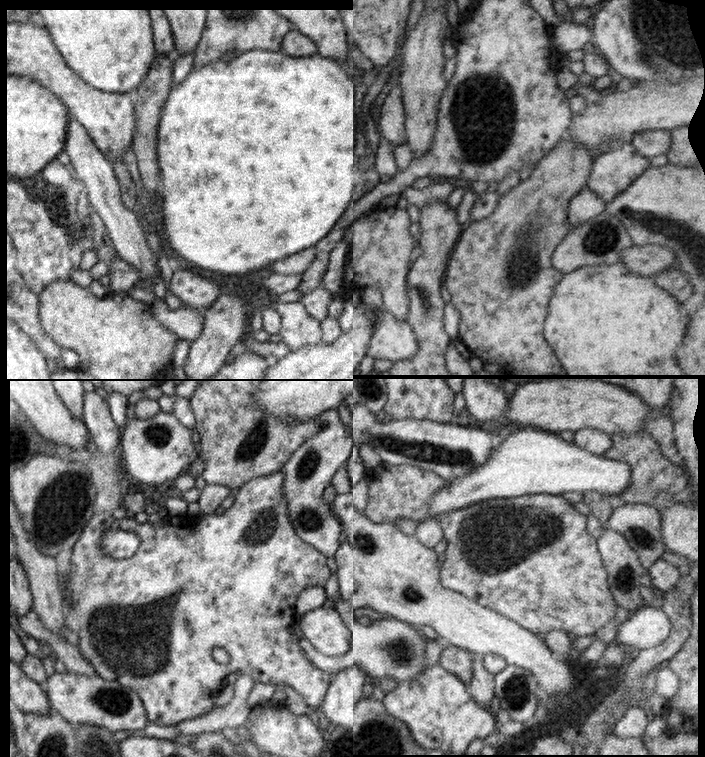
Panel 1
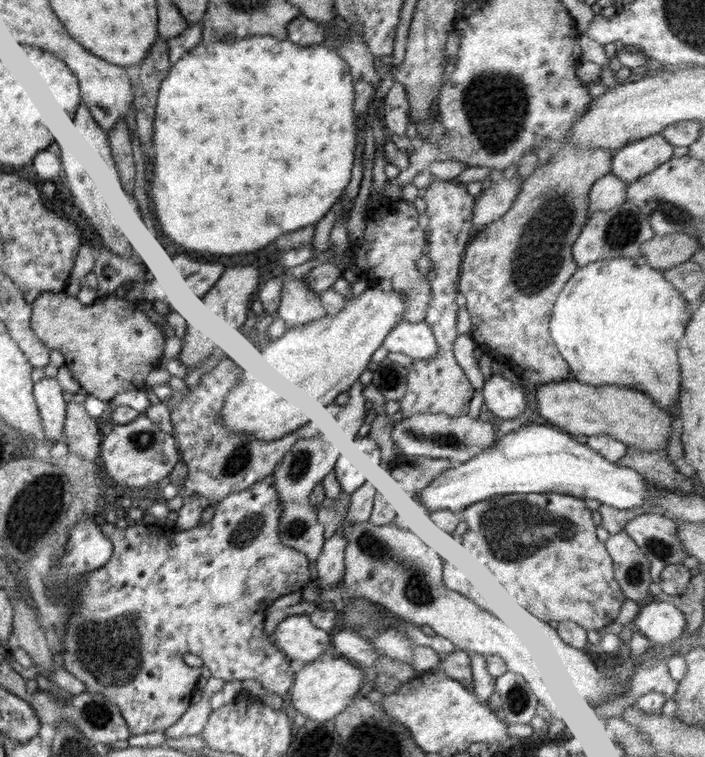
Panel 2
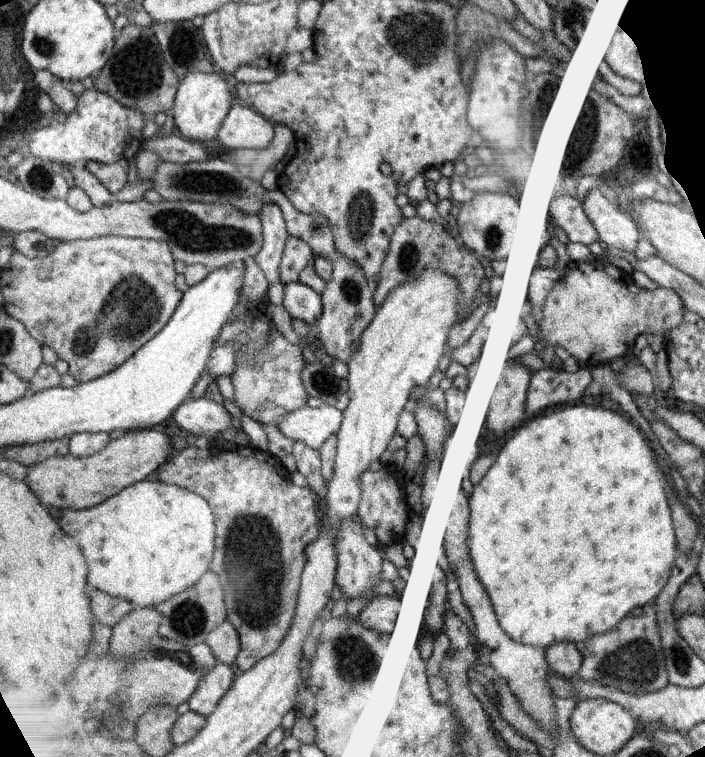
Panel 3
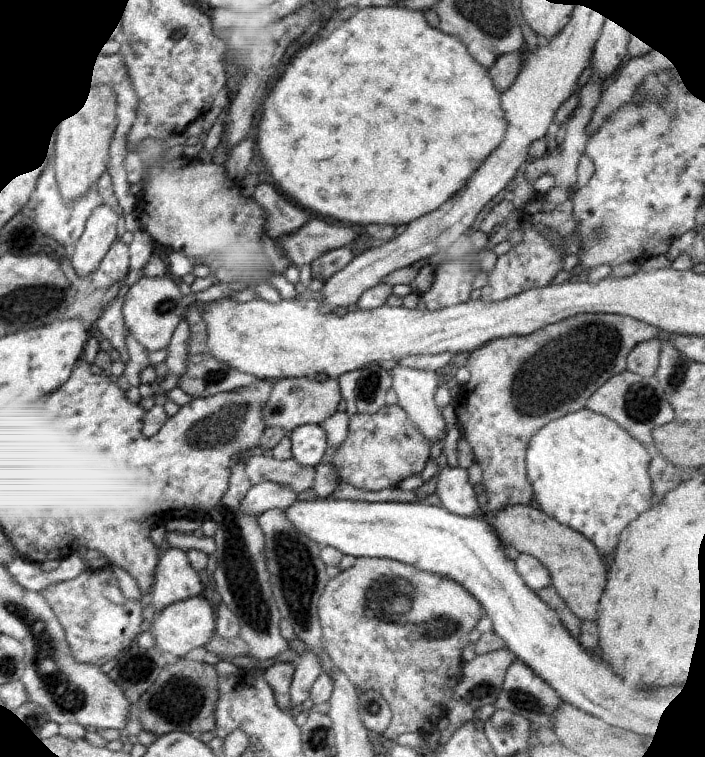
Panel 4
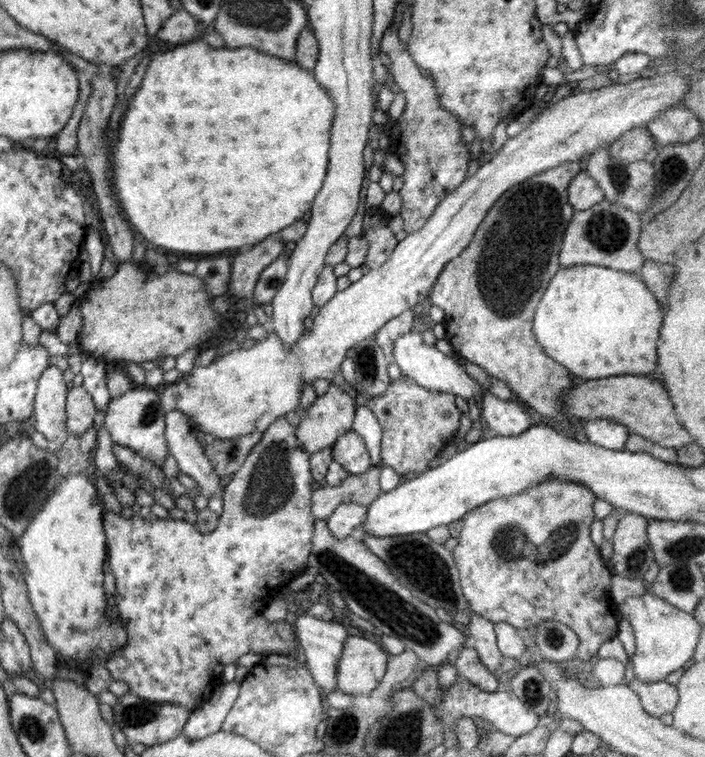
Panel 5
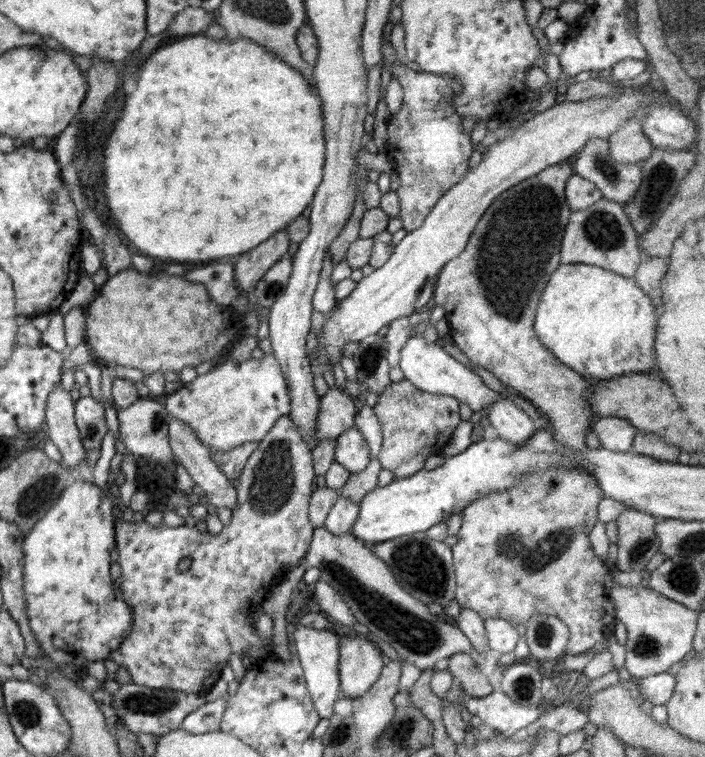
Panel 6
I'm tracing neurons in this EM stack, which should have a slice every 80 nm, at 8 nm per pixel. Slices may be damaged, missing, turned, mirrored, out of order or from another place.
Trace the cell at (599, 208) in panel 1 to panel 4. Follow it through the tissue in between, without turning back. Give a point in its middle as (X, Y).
(643, 360)

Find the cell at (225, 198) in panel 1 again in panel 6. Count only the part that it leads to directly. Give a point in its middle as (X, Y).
(223, 144)

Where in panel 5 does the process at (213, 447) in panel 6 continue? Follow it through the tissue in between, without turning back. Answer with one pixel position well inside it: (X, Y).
(244, 391)

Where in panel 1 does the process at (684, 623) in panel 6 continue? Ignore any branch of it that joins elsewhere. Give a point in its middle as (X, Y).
(646, 628)

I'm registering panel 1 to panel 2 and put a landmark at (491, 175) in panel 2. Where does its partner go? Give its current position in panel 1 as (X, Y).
(476, 180)

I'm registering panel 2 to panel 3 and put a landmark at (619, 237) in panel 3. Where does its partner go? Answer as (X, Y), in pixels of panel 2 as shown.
(51, 398)

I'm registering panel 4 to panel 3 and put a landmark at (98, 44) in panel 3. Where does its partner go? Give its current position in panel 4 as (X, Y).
(170, 747)

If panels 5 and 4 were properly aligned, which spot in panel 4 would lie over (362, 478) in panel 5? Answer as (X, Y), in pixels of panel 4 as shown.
(303, 466)

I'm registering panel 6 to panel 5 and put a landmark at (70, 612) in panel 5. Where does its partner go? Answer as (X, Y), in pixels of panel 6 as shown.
(70, 602)

